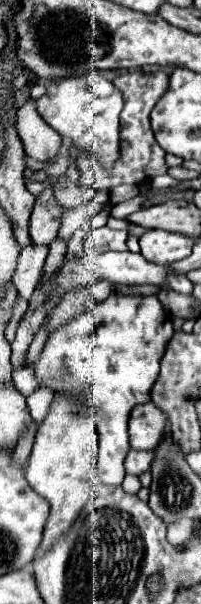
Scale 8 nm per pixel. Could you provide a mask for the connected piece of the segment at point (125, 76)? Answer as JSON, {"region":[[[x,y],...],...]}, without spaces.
{"region":[[[127,70],[115,76],[113,80],[115,88],[123,94],[123,110],[121,110],[121,130],[119,130],[119,162],[115,166],[105,168],[101,164],[95,164],[91,156],[85,152],[79,152],[77,156],[77,168],[81,170],[81,188],[91,188],[97,192],[109,192],[111,188],[119,184],[145,184],[149,178],[167,174],[165,164],[165,150],[155,142],[153,130],[149,124],[149,114],[159,102],[159,98],[169,90],[169,74],[165,70]]]}

